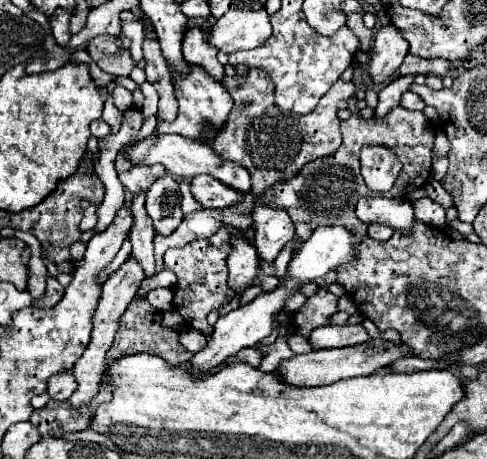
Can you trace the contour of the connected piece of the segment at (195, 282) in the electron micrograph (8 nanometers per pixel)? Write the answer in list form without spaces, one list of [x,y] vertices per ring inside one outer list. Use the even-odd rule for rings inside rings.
[[[222,225],[212,237],[208,239],[196,239],[182,249],[170,249],[164,255],[164,267],[170,269],[176,277],[178,283],[172,287],[174,293],[174,309],[184,317],[184,321],[200,331],[202,335],[210,335],[210,327],[206,323],[206,317],[212,309],[218,309],[226,303],[230,303],[235,292],[228,287],[228,265],[226,259],[230,255],[230,243],[220,241],[220,233],[228,233],[228,225]]]

